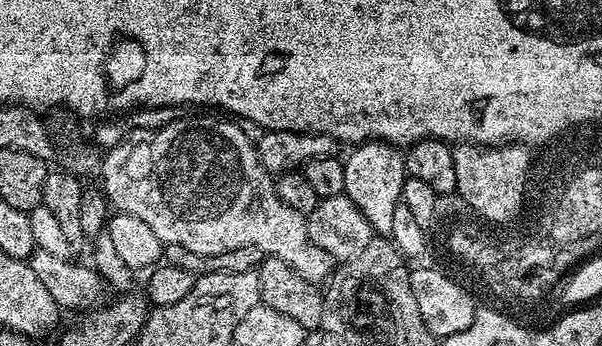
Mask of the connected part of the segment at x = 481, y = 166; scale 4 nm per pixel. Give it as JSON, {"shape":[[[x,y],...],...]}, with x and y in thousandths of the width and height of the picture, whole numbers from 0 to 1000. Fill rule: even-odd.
{"shape":[[[764,410],[754,422],[751,465],[757,486],[757,546],[766,543],[764,566],[774,564],[801,616],[816,630],[847,630],[860,598],[867,555],[869,503],[874,503],[874,442],[831,422],[792,422],[787,410]]]}

